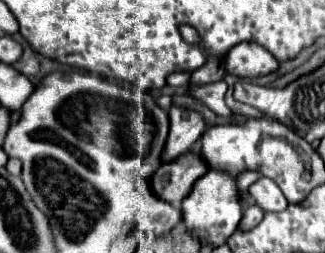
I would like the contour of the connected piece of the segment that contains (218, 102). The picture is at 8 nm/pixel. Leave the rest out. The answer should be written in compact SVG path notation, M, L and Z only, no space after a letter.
M224 80L206 84L206 86L198 86L198 88L190 88L190 94L194 94L194 98L202 100L214 114L224 116L224 118L232 118L234 112L224 104L224 94L228 90L228 84Z

